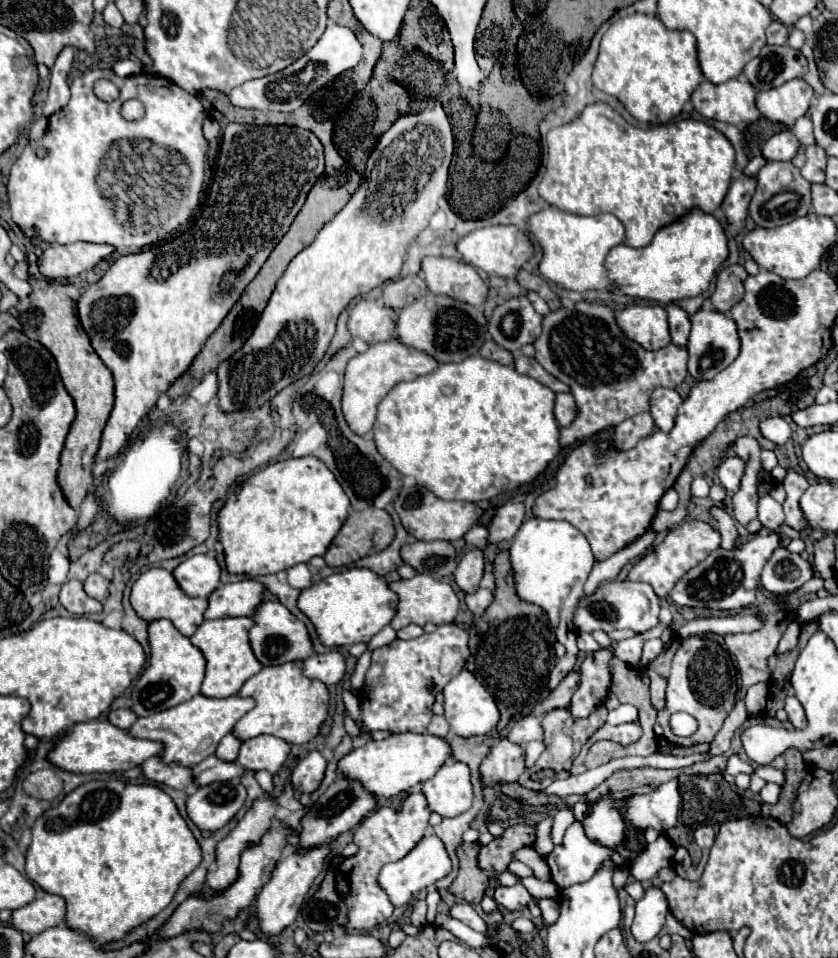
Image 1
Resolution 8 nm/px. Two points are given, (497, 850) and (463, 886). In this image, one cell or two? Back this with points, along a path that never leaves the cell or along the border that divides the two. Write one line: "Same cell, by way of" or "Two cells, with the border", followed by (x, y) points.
Two cells, with the border (481, 846), (478, 857), (479, 866), (480, 869), (483, 869), (485, 872), (488, 873)

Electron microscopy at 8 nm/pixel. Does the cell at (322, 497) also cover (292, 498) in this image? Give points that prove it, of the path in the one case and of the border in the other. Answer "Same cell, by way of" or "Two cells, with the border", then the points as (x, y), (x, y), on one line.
Same cell, by way of (308, 500)

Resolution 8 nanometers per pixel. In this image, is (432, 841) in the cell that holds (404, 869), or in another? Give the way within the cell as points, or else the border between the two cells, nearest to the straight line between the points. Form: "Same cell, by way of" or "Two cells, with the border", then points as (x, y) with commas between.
Same cell, by way of (417, 856)

